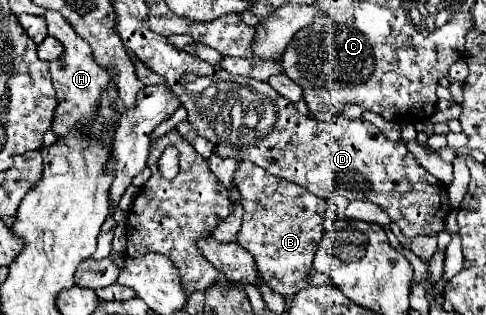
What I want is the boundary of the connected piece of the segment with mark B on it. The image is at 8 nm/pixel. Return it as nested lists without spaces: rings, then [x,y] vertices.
[[[248,161],[238,163],[234,185],[244,209],[236,243],[254,255],[262,281],[286,299],[292,299],[306,287],[328,283],[328,277],[316,273],[312,267],[314,253],[324,235],[326,201],[292,181],[274,177],[258,165],[250,165]]]

